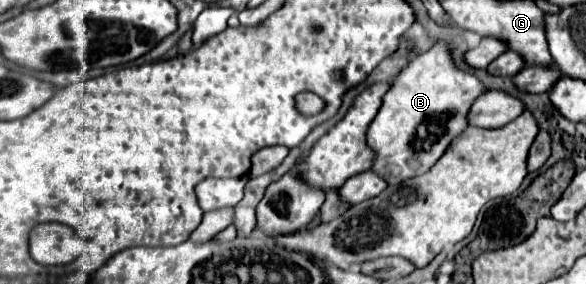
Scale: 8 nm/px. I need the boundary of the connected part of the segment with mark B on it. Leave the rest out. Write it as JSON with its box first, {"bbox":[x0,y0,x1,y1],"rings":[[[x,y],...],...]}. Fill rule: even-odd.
{"bbox":[367,41,487,185],"rings":[[[437,41],[429,51],[413,57],[409,61],[409,65],[395,77],[391,89],[383,97],[383,105],[381,105],[375,121],[369,125],[367,143],[369,143],[369,147],[373,147],[373,151],[377,151],[373,169],[381,171],[381,175],[385,175],[385,179],[389,179],[389,185],[397,185],[409,177],[427,173],[441,159],[441,155],[445,153],[449,143],[461,131],[465,131],[465,127],[469,125],[467,113],[469,113],[473,101],[479,95],[483,95],[485,91],[487,91],[487,87],[475,75],[461,71],[453,63],[453,53],[451,53],[451,47],[447,41]]]}

